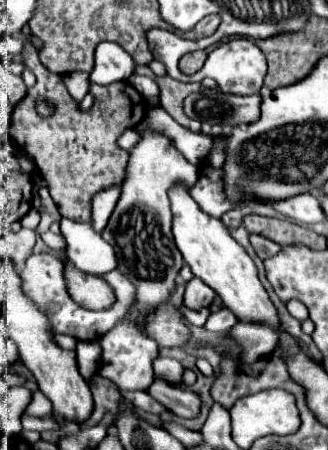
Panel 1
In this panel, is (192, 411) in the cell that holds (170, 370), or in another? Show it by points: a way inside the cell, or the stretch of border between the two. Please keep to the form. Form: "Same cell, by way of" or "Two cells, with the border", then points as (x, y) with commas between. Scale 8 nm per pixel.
Two cells, with the border (157, 378), (162, 378), (164, 379), (164, 381), (168, 381), (168, 383), (171, 383), (172, 385), (180, 386)

